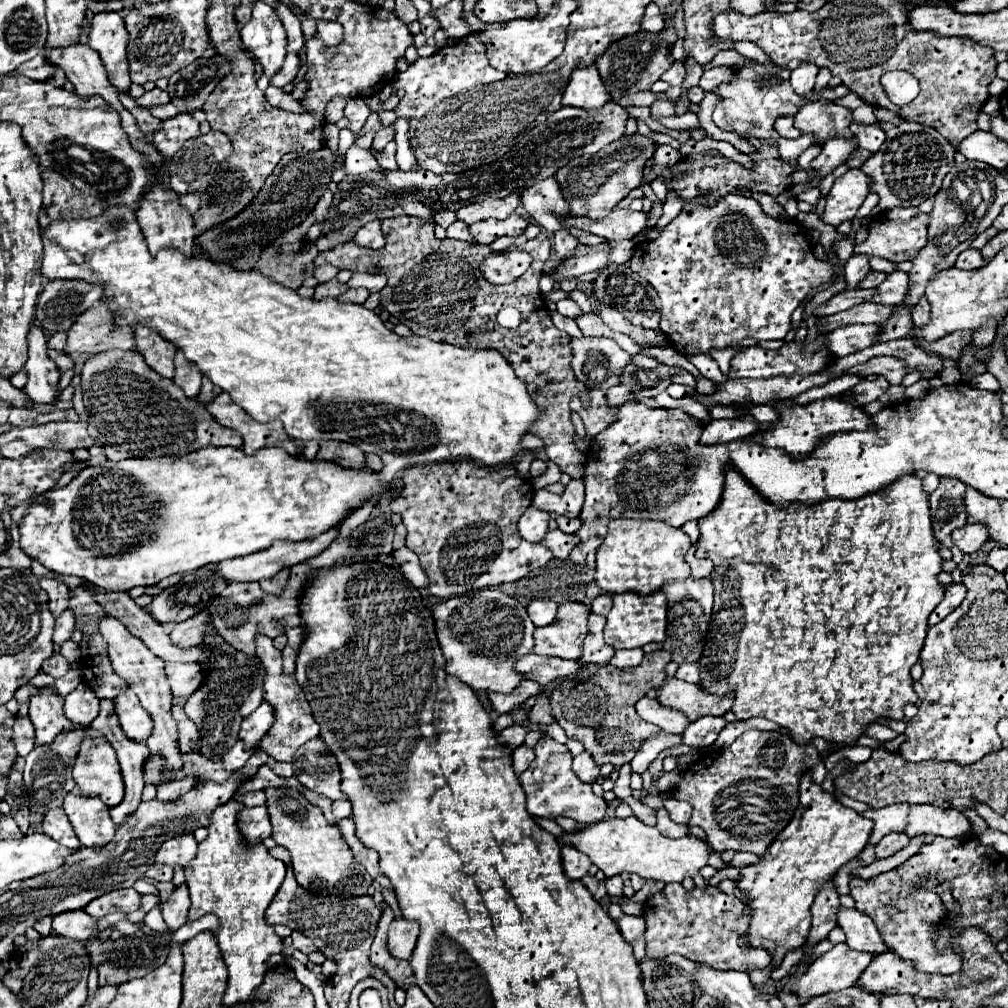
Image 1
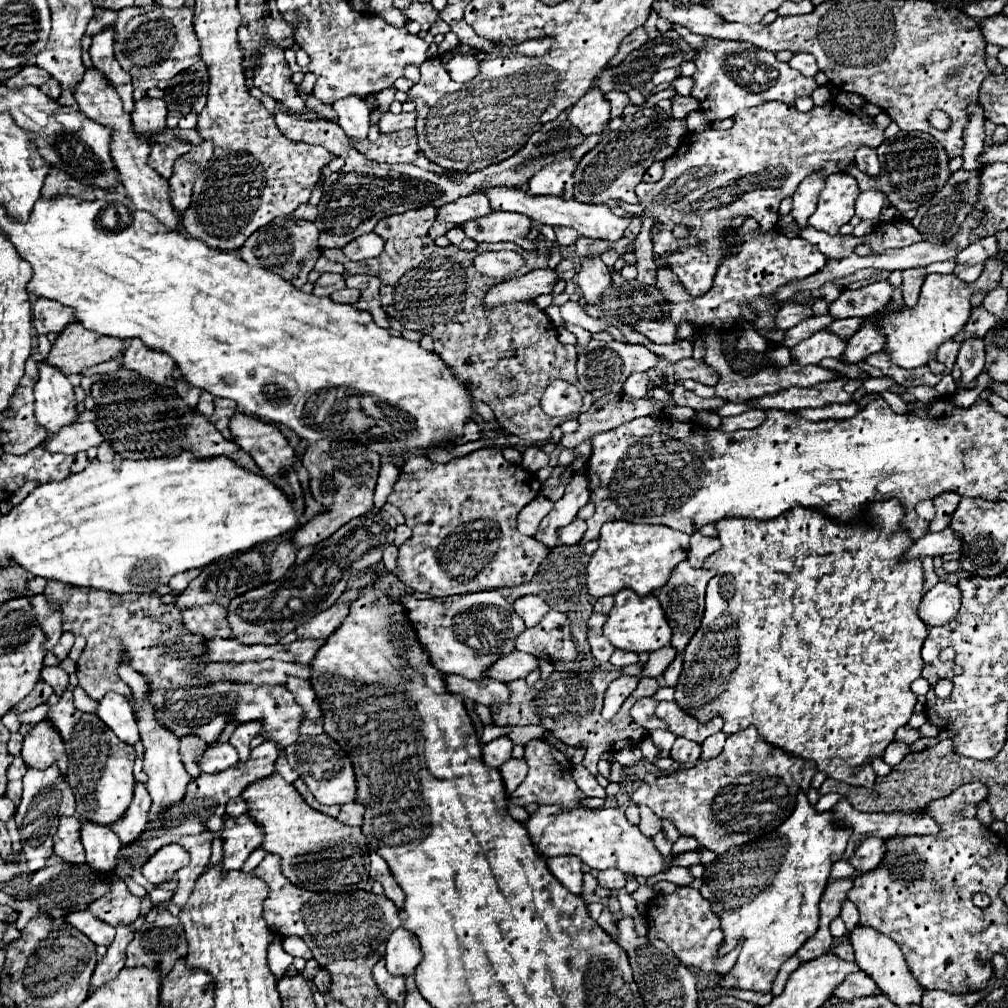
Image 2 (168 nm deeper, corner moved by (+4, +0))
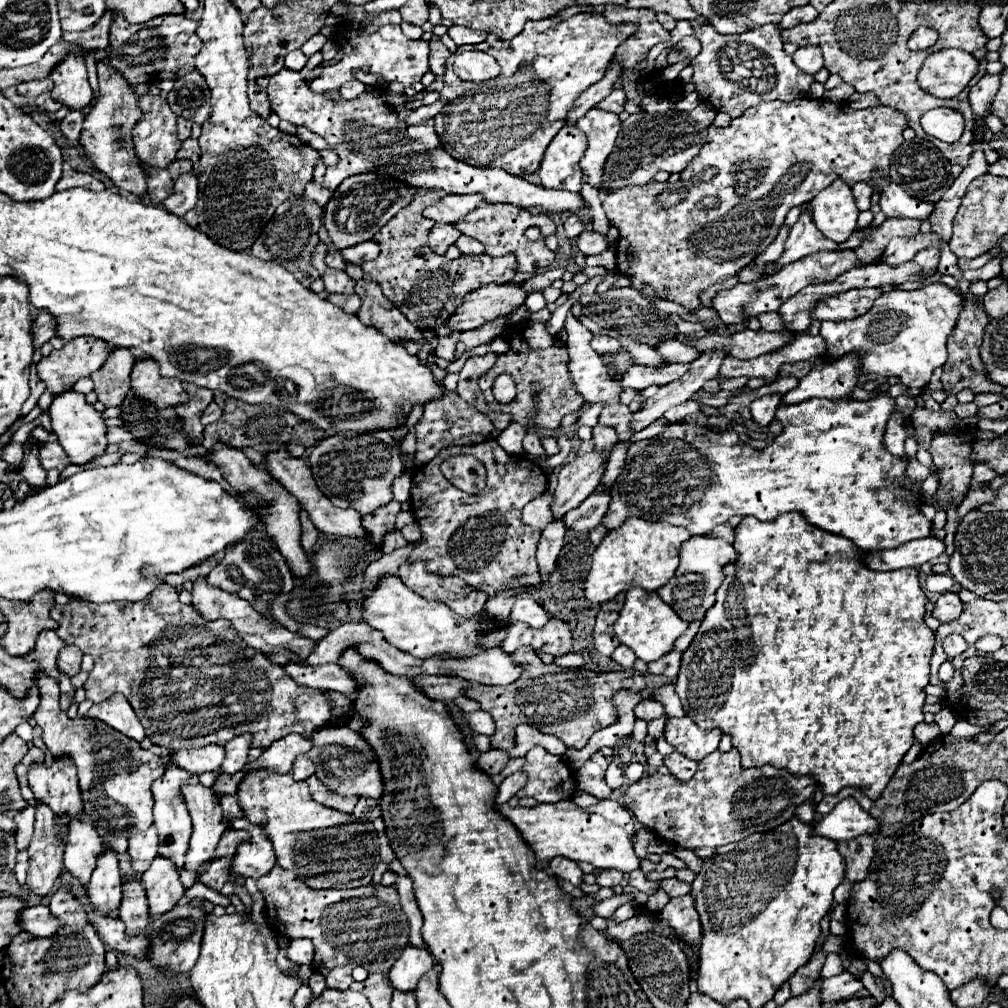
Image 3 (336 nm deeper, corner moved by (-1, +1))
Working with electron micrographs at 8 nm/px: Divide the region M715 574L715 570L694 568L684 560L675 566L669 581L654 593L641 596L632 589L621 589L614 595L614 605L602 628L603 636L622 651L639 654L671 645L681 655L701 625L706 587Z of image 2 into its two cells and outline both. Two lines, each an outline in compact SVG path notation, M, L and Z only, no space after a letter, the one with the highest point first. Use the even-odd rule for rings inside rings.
M684 560L675 566L669 581L654 592L672 630L670 645L680 655L686 650L687 644L690 643L701 625L704 615L706 587L715 574L715 570L702 569L702 567L694 568L689 566L687 560Z
M629 588L621 589L614 595L614 605L603 625L602 632L616 649L638 654L654 652L670 645L672 638L671 627L655 594L641 596Z

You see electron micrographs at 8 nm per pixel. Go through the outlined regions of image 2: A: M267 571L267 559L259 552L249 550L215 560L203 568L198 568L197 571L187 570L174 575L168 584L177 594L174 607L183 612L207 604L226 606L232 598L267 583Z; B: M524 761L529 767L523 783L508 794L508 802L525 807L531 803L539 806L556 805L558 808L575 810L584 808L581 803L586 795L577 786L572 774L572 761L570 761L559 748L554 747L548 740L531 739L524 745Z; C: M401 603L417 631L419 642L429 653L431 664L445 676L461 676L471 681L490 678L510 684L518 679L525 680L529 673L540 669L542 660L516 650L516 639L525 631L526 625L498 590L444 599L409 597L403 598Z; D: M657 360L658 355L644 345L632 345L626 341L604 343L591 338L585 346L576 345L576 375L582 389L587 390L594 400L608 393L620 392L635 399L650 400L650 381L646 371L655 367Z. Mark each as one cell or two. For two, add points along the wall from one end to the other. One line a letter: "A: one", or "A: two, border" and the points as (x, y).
A: two, border (202, 568), (198, 575), (177, 594)
B: one
C: two, border (515, 650), (501, 656), (486, 671), (488, 677)
D: two, border (645, 372), (633, 372), (624, 381), (621, 387), (622, 391)

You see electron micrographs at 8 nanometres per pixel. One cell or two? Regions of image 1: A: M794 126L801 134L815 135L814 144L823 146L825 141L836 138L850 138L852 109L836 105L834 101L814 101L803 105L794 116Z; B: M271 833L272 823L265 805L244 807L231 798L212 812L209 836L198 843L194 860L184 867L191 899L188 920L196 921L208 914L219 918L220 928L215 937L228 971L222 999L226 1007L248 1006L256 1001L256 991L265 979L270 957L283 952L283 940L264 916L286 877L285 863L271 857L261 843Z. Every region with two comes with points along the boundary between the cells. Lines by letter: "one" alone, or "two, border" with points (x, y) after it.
A: one
B: two, border (244, 807), (237, 814), (238, 831), (246, 841), (260, 842)

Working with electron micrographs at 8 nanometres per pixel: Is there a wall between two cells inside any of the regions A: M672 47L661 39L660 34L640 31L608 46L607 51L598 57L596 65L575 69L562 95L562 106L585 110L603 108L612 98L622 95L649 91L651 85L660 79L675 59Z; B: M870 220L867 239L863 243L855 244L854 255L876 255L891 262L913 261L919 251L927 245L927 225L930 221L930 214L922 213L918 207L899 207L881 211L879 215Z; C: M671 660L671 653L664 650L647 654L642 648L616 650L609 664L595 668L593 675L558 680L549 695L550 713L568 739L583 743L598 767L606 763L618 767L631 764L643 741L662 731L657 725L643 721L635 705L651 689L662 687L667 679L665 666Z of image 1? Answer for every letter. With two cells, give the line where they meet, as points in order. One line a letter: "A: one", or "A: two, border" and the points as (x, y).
A: two, border (596, 65), (598, 75), (606, 91), (612, 97)
B: one
C: two, border (644, 654), (641, 661), (634, 667), (618, 668), (609, 664)

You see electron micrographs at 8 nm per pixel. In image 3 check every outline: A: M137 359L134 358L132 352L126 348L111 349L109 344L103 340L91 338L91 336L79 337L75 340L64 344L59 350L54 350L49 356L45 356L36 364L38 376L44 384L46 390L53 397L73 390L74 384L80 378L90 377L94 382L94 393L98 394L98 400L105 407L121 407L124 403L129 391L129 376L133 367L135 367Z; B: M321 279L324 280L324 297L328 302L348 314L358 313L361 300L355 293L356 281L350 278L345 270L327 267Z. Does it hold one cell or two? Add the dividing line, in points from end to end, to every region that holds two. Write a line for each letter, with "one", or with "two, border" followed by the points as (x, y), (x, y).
A: two, border (112, 349), (105, 360), (89, 376)
B: two, border (354, 293), (331, 292), (324, 294)

